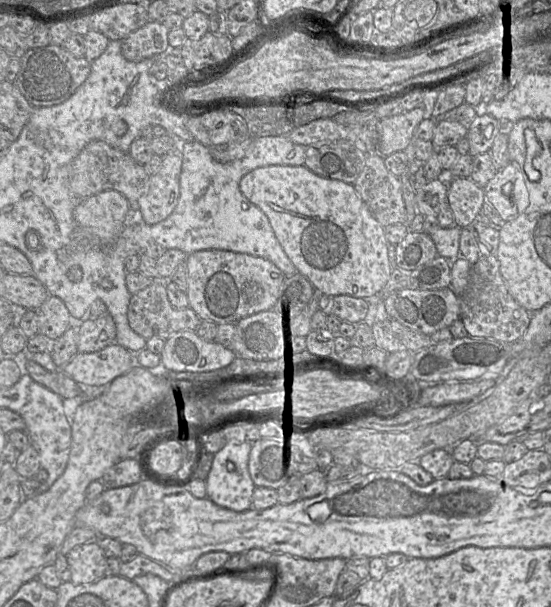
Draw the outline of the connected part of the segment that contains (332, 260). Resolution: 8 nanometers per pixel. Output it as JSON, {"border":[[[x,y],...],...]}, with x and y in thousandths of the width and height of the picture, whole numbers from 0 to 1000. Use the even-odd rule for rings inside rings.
{"border":[[[488,272],[445,287],[434,310],[483,354],[539,448],[554,455],[590,494],[613,486],[664,493],[690,483],[704,465],[711,442],[697,374],[673,353],[641,303],[579,290],[554,272]]]}

